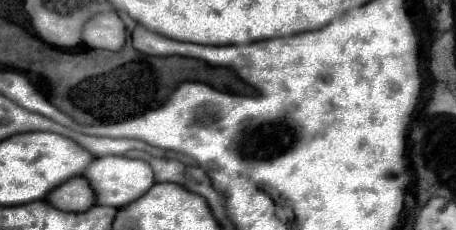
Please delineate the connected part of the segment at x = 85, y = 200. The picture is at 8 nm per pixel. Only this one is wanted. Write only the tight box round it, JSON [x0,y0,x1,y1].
[47,177,97,211]

